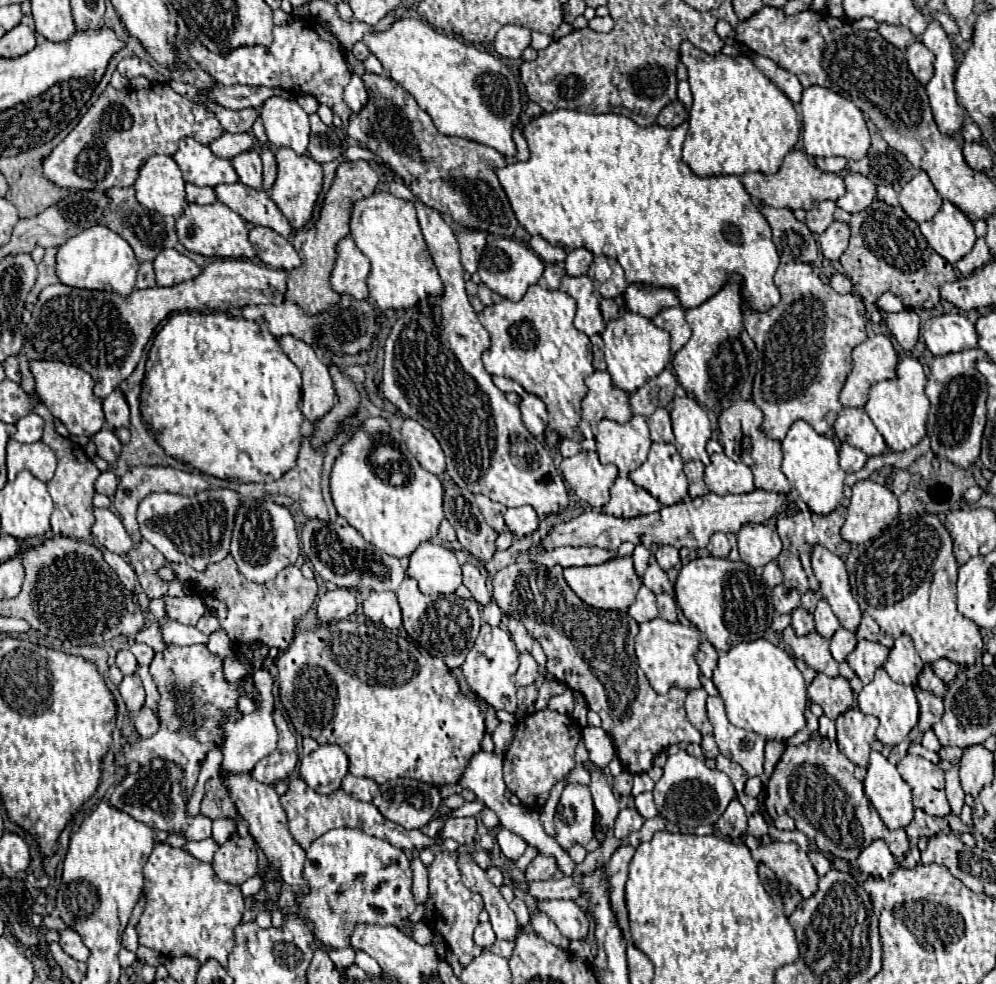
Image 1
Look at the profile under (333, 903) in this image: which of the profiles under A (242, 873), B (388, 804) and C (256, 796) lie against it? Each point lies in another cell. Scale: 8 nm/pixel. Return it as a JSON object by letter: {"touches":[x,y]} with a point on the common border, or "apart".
{"A":"apart","B":"apart","C":{"touches":[305,877]}}

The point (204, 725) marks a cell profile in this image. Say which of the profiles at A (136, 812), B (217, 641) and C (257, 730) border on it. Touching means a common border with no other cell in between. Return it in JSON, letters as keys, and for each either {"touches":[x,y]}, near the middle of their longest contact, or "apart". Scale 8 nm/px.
{"A":{"touches":[177,768]},"B":{"touches":[212,652]},"C":{"touches":[224,730]}}

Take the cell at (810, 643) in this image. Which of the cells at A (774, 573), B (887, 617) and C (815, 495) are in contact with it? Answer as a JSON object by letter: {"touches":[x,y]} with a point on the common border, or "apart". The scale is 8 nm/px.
{"A":"apart","B":"apart","C":"apart"}

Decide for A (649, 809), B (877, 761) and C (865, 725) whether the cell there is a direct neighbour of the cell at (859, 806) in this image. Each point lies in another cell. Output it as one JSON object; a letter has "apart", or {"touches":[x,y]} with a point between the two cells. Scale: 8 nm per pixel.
{"A":"apart","B":{"touches":[880,818]},"C":{"touches":[846,756]}}

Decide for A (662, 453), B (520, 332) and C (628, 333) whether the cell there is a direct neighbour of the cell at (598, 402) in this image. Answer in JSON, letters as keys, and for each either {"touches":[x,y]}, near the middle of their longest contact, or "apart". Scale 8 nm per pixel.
{"A":"apart","B":{"touches":[582,401]},"C":{"touches":[616,385]}}

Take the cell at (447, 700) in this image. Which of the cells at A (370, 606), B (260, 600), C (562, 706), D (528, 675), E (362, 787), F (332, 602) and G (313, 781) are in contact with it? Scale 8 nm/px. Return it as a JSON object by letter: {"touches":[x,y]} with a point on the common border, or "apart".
{"A":{"touches":[380,625]},"B":{"touches":[289,645]},"C":"apart","D":"apart","E":{"touches":[364,777]},"F":{"touches":[334,621]},"G":{"touches":[342,751]}}

